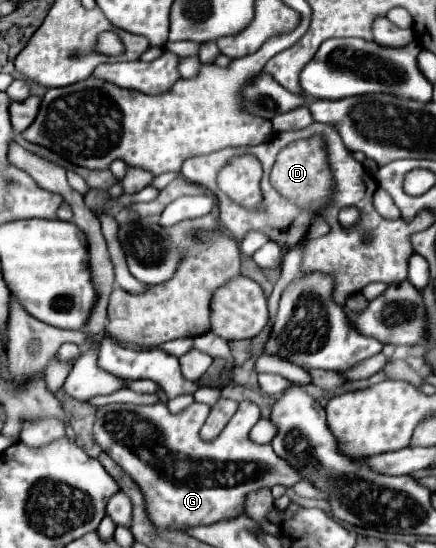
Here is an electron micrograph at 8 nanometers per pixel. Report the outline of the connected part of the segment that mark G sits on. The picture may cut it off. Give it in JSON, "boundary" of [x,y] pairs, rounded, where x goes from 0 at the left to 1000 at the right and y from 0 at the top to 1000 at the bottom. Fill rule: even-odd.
{"boundary":[[[362,732],[358,739],[344,743],[321,743],[303,735],[252,735],[220,750],[216,768],[220,808],[257,834],[261,845],[271,845],[317,881],[330,903],[339,947],[358,965],[431,969],[436,962],[450,958],[486,958],[500,951],[518,951],[532,947],[537,940],[560,936],[564,903],[573,903],[578,896],[624,892],[628,885],[674,889],[683,878],[697,878],[693,867],[683,867],[683,859],[674,859],[674,852],[656,845],[656,838],[628,830],[619,812],[587,812],[569,801],[573,783],[596,765],[592,739],[555,732],[537,761],[514,779],[514,786],[486,805],[459,801],[459,779],[468,761],[472,743],[463,735],[436,739],[436,746],[427,746],[413,757],[394,757],[376,732]]]}

